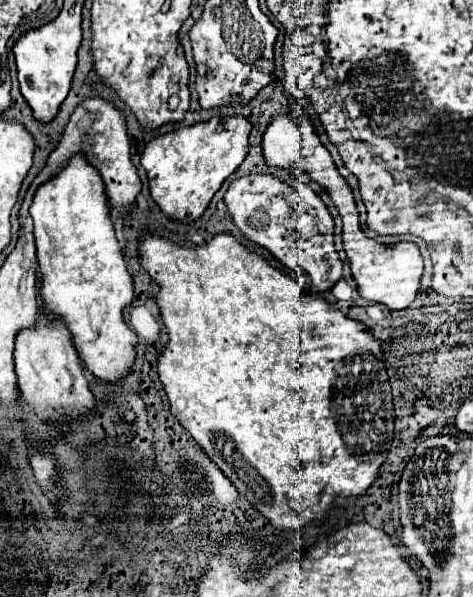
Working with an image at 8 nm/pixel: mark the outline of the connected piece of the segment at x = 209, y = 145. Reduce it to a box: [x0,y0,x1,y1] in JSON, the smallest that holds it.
[140,116,252,222]

